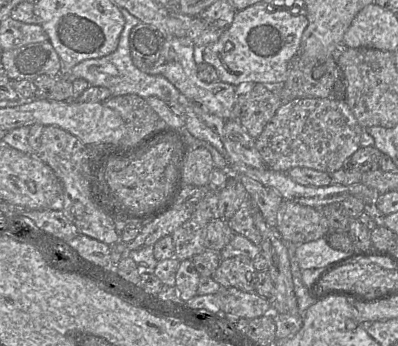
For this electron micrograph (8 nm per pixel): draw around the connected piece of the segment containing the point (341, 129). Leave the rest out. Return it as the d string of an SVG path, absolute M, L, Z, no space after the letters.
M295 98L283 102L255 139L255 145L266 167L272 170L287 173L292 168L304 167L332 174L344 167L347 160L361 147L361 134L364 130L343 98Z

